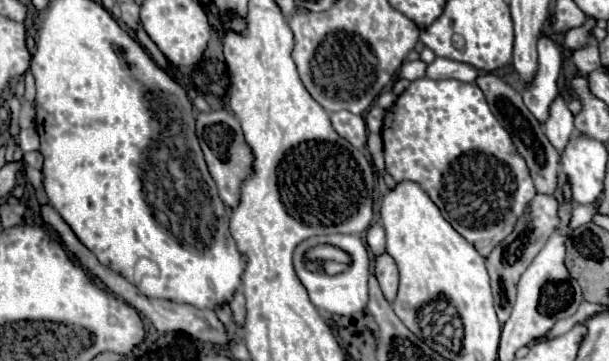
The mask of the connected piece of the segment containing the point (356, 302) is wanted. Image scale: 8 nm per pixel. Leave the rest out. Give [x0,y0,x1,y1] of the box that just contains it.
[293,235,369,315]

